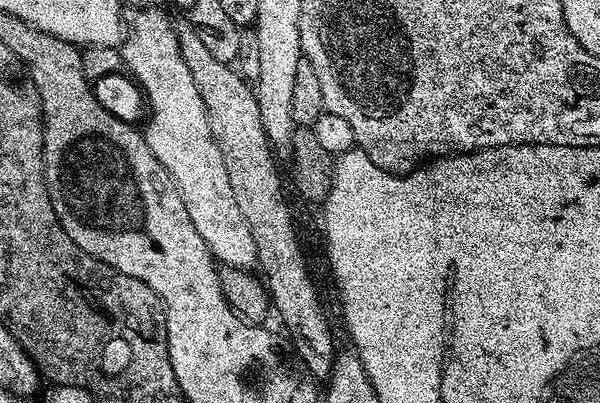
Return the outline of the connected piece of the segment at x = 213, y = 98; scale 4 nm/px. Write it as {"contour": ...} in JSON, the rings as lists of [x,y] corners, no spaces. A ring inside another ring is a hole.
{"contour":[[[179,20],[176,28],[180,51],[204,99],[216,147],[220,147],[220,155],[224,155],[224,167],[228,167],[228,179],[232,182],[232,195],[236,195],[236,204],[240,206],[240,212],[248,222],[248,231],[252,231],[252,240],[256,242],[257,268],[270,290],[273,312],[276,317],[278,313],[282,320],[281,328],[288,334],[306,370],[315,378],[329,378],[336,356],[334,333],[330,330],[322,297],[310,278],[294,217],[286,206],[286,193],[282,190],[282,177],[278,174],[279,162],[270,147],[268,135],[264,135],[264,123],[260,123],[257,92],[233,64],[210,54],[189,20]]]}

